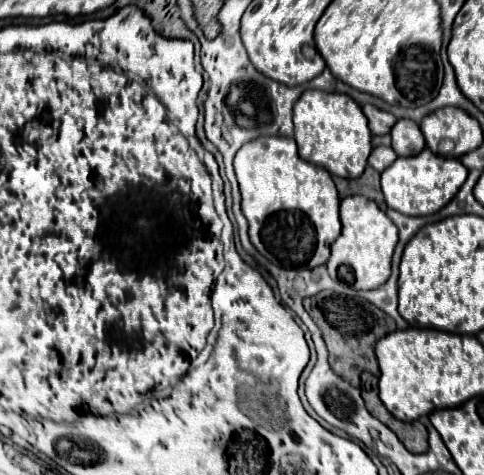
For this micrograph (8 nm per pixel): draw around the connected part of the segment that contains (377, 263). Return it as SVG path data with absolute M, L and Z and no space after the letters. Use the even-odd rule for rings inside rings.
M346 196L340 202L342 234L332 244L330 260L326 262L332 280L342 280L354 290L372 290L384 284L390 276L392 252L398 242L396 224L366 196Z

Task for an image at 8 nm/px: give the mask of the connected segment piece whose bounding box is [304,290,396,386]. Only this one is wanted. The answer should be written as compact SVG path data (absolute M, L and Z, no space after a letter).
M330 290L318 292L312 298L304 300L304 308L320 326L324 342L330 352L330 366L336 370L340 376L344 376L352 386L360 386L360 374L364 370L372 372L374 376L380 374L378 362L374 356L374 344L384 336L396 330L396 322L384 314L380 308L368 304L364 298L352 298L344 294L334 294Z

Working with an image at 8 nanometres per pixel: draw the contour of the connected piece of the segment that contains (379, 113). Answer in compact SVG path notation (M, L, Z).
M364 104L362 106L366 118L368 118L368 126L372 130L372 134L376 136L382 136L382 134L388 134L396 122L396 116L390 114L390 112L384 112L372 104Z

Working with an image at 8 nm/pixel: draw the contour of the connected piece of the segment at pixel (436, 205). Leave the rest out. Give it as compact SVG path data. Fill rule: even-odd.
M424 148L416 156L396 158L396 162L382 172L382 192L390 208L408 216L426 216L446 206L456 196L466 178L468 170L458 158L438 156Z

